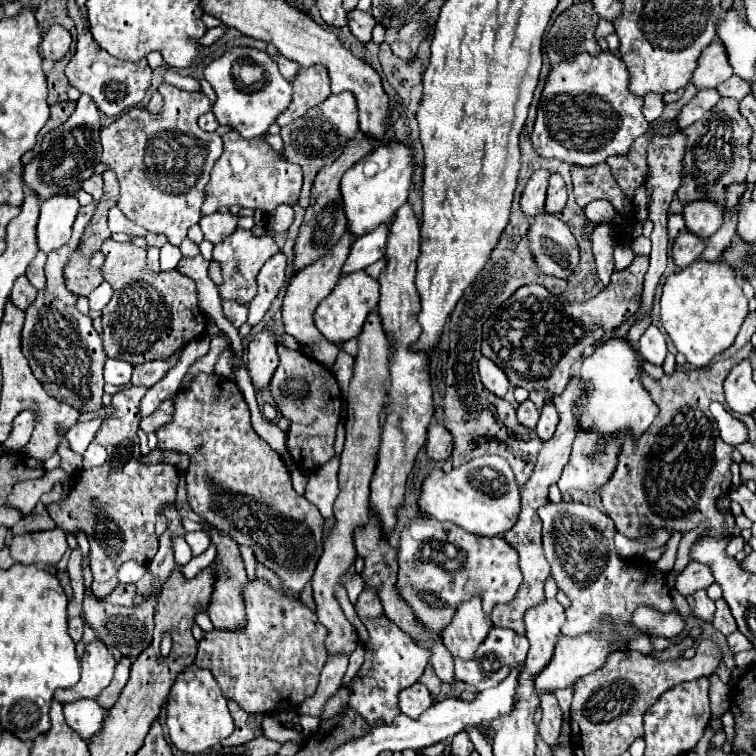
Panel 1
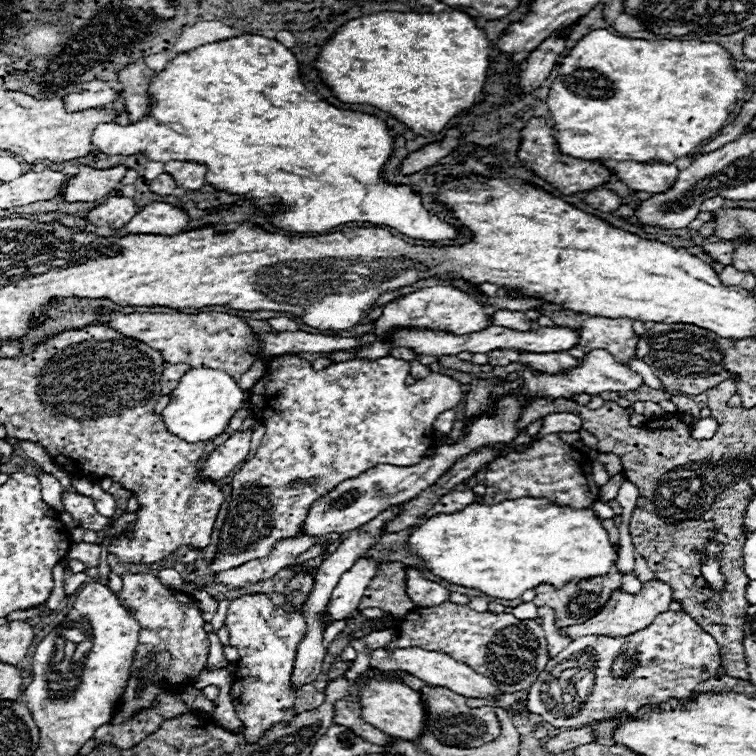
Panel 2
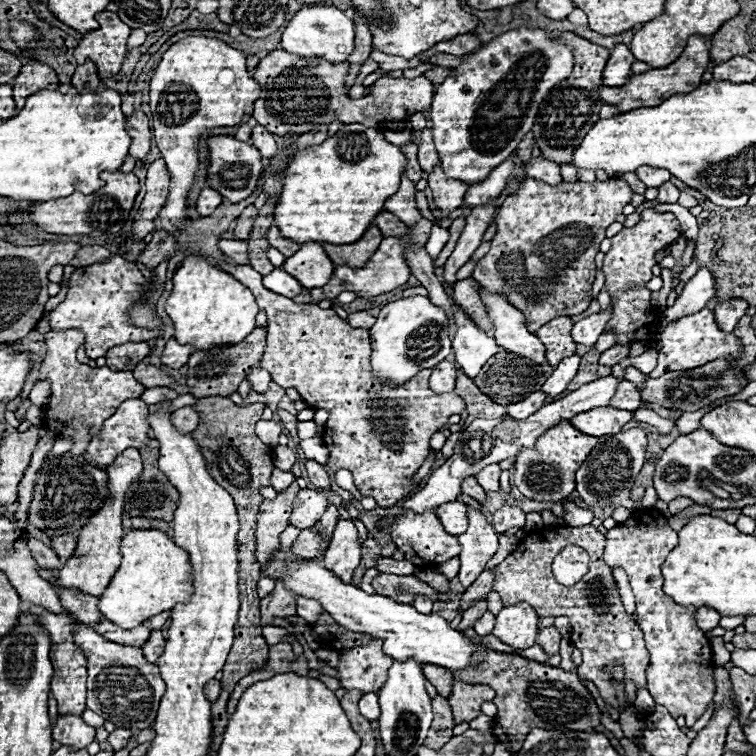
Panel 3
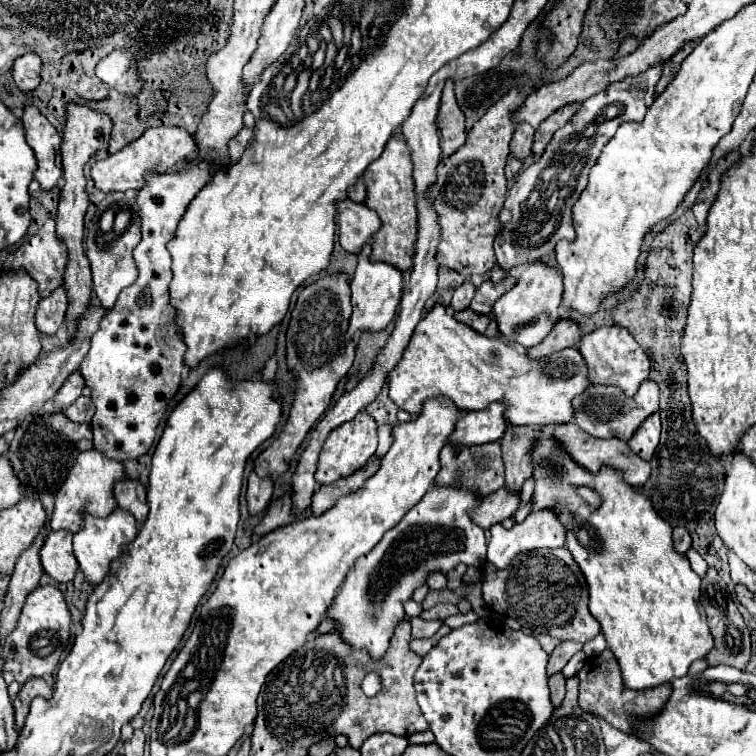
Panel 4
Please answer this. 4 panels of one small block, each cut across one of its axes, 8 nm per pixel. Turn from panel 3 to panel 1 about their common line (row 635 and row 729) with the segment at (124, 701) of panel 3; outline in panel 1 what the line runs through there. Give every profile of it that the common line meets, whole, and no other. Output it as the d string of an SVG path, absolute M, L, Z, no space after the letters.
M78 700L64 706L66 722L72 730L76 730L84 740L88 740L92 734L96 734L102 726L102 718L106 716L106 710L98 706L96 700Z

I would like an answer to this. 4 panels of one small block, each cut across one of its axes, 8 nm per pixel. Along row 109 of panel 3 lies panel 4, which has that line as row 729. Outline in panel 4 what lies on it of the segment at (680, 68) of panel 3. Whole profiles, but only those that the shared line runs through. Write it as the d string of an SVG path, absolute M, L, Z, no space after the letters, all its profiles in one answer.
M604 650L602 654L588 658L586 664L582 666L582 670L578 672L578 680L580 680L580 708L588 714L600 716L610 726L614 726L630 736L638 734L638 732L634 732L636 726L634 726L632 718L650 720L652 716L660 714L672 694L670 684L664 684L662 688L646 688L646 692L630 692L628 688L622 688L620 668L618 668L618 662L614 660L614 654L610 650Z

